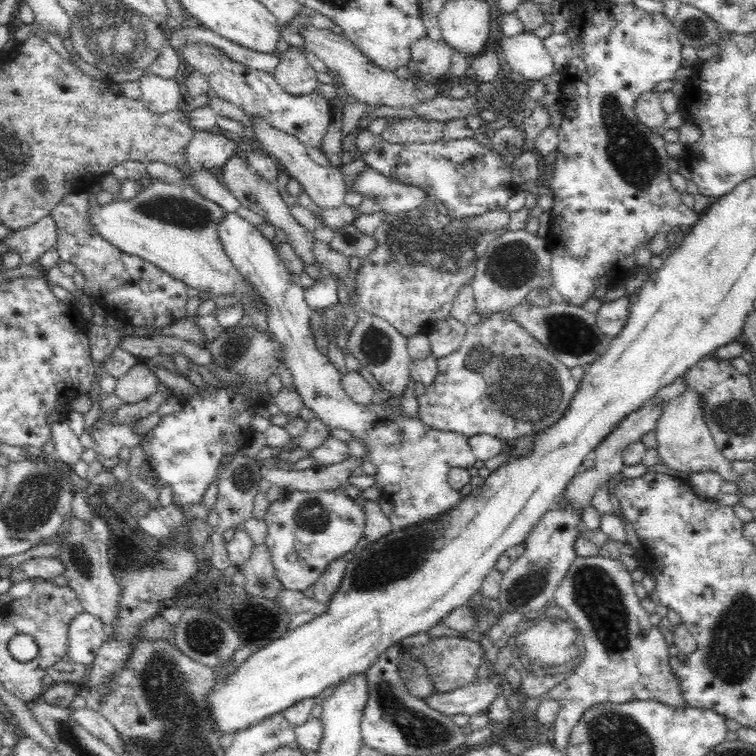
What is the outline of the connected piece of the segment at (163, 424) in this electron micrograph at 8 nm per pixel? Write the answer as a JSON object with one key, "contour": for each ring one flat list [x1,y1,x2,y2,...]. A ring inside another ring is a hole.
{"contour":[[217,388,217,392,214,393,208,393,208,391,201,391,201,394,196,395,194,398,191,399,190,402,183,401,183,406,185,406,181,411,177,412,176,414,168,414,168,415,162,415,157,425,154,427,154,429,147,434,145,437,145,442,143,443,143,446,141,447,144,450,144,453,146,453,146,464,148,464,151,468,151,470,154,470,156,472,156,476,160,478,161,482,171,486,173,490,173,501,174,504,178,505,180,509,182,509,182,513,186,515,186,518,188,518,188,527,189,527,189,521,192,518,189,518,189,514,187,514,187,510,185,508,187,507,188,503,200,503,202,502,202,497,204,492,206,492,206,488,208,486,208,483,216,476,216,468,220,465,220,461,224,456,238,452,238,450,242,449,243,447,247,447,248,443,251,440,251,437,254,434,253,429,249,425,249,422,252,417,256,416,254,414,254,411,248,407,244,401,242,400,242,397,240,395,232,392,232,391,225,391,224,389]]}

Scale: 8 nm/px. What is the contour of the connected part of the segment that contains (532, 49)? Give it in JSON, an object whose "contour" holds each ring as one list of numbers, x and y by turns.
{"contour":[[527,32,501,39,506,62,512,72,530,82,540,81,554,70,543,40]]}

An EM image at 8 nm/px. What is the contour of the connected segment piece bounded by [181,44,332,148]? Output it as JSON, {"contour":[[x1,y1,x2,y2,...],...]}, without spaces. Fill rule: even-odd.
{"contour":[[186,46,182,56,192,70,197,70,207,78,209,88,214,90,218,99,240,107,246,114,265,120,275,130,295,136,306,147,321,148,322,140,332,124,331,93,324,88,315,88,306,96,288,94,272,71,250,68,230,60,225,54,211,46]]}

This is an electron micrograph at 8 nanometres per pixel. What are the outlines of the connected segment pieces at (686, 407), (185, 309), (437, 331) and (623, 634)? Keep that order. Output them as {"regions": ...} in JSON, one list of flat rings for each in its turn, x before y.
{"regions":[[[688,388,680,395,664,405,660,416,655,420,654,436,656,437,656,452,664,468,675,475,681,473,715,472,722,482,733,482,737,486,737,495,748,495,746,489,742,489,742,476,733,467,732,461,728,460,715,446,708,427,704,424,701,400,695,390]],[[90,190,65,194,49,212,56,225,55,249,58,262,72,262,85,277,83,292,109,315,125,326,164,331,191,314,188,285,164,272,155,264,120,252,104,240,88,223,85,214]],[[450,316,447,320,440,320,427,335,431,345,432,357,440,361,450,354,457,352,465,338,466,326]],[[602,555,576,557,566,571,566,576,556,589,553,599,556,606,564,610,570,623,584,635,585,652,580,663,575,663,574,670,564,676,541,698,552,698,559,703,559,711,552,721,554,745,566,749,571,730,578,724,584,712,598,704,622,704,630,700,656,700,670,707,686,706,678,690,677,674,670,670,667,642,650,621,649,612,640,606,640,598,633,588,631,571,623,561,605,558]]]}

